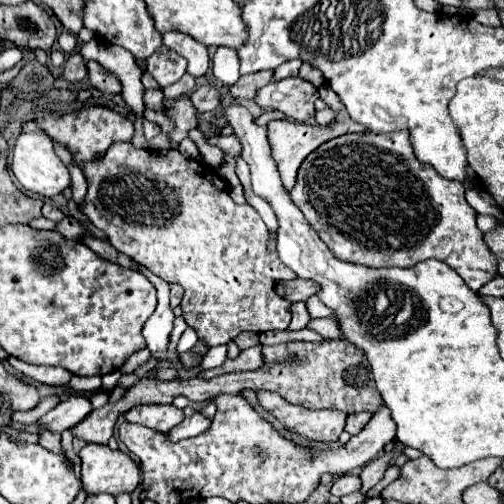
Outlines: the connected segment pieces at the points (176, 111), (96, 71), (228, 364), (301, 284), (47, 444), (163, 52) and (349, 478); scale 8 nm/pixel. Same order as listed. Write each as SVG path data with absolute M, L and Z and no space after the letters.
M182 96L178 100L174 100L174 104L164 112L170 122L174 124L174 130L168 134L173 149L178 149L180 142L188 136L190 130L198 128L198 110L194 108L194 104L190 102L190 96Z
M88 60L88 62L86 62L86 68L88 68L90 84L92 84L96 90L100 90L100 92L110 92L110 94L120 94L120 92L122 92L122 84L120 84L118 76L114 76L114 74L108 72L106 68L102 68L98 62Z
M252 346L248 350L242 350L238 358L234 360L226 360L220 368L214 368L210 372L198 372L198 376L202 378L214 378L218 374L228 374L228 372L240 372L240 370L256 370L256 368L262 368L264 360L262 360L262 346Z
M288 280L288 282L278 282L276 284L276 292L284 298L288 298L290 302L306 302L310 296L314 296L320 290L320 286L312 280Z
M40 428L38 430L38 444L42 448L48 448L50 452L62 452L66 456L66 452L62 450L62 444L60 444L60 434L56 434L56 432L48 432L48 430Z
M158 48L148 60L146 60L146 66L148 66L148 72L152 74L154 80L160 82L162 88L178 82L182 78L182 74L186 72L186 60L170 50L170 48Z
M346 474L342 478L338 478L332 486L332 496L344 496L344 494L350 494L350 492L356 492L362 488L362 480L360 476L352 476L352 474Z

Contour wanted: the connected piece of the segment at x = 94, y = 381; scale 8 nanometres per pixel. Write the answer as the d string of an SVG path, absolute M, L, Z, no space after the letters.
M73 375L69 385L76 391L93 391L101 387L101 376L78 376Z

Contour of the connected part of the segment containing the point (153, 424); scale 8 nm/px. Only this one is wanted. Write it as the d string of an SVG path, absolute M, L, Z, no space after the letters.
M140 404L128 410L124 416L128 422L142 424L158 432L168 432L172 426L184 420L184 412L174 404Z

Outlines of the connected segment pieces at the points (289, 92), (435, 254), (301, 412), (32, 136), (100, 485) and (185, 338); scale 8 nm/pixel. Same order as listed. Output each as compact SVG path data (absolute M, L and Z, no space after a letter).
M300 76L272 80L264 88L260 88L256 96L256 102L264 110L278 110L286 118L296 122L306 122L316 114L314 108L316 100L318 100L318 90Z
M408 132L389 134L348 134L324 142L298 172L298 182L292 188L292 202L306 216L310 226L332 254L344 262L354 262L370 268L380 266L414 266L422 260L436 258L456 270L470 290L478 292L496 276L498 262L482 240L476 226L476 210L464 198L464 186L456 180L446 180L432 166L416 160Z
M258 392L258 400L288 430L302 434L308 440L336 442L344 432L346 414L340 410L308 410L304 406L292 406L274 392Z
M30 132L30 134L18 136L16 146L12 150L12 172L26 190L40 194L44 198L52 198L56 194L62 194L66 188L72 186L70 172L62 164L62 160L56 156L52 140L46 134L40 134L40 132Z
M86 444L80 452L80 462L82 462L82 484L88 494L100 494L108 492L112 496L118 496L122 492L134 492L140 484L140 468L138 464L124 452L112 450L106 444Z
M187 327L187 329L183 332L178 345L177 351L178 353L183 353L191 350L198 341L198 336L192 328Z

